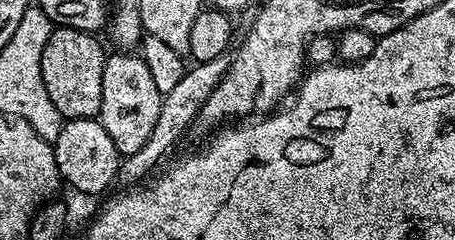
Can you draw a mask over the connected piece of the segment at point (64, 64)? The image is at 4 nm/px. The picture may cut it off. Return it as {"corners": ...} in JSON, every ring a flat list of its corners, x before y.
{"corners":[[69,26,53,29,50,40,42,52,42,80,54,108,62,112,65,120,70,118,96,118,102,108,102,68,106,51,100,47,95,33,75,30]]}

